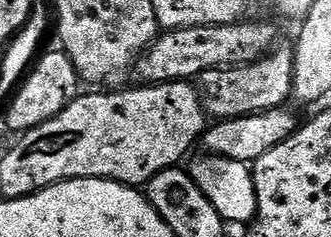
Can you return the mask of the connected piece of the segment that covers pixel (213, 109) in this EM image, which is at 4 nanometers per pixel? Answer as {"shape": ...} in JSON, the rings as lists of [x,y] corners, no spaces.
{"shape":[[[290,50],[278,51],[268,54],[256,63],[207,71],[204,75],[198,76],[197,86],[202,94],[208,116],[216,120],[236,119],[284,106],[292,98],[295,56]]]}

